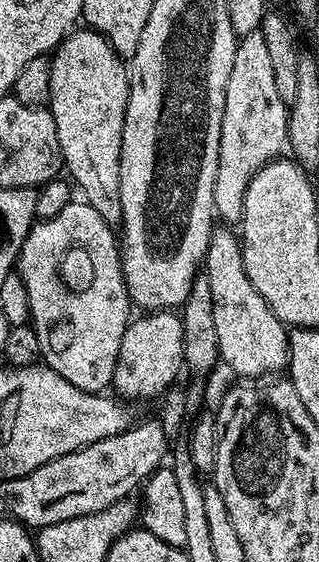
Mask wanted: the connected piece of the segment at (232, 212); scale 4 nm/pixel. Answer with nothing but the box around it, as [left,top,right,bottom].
[212,31,288,222]

